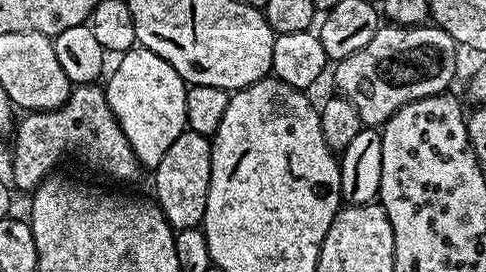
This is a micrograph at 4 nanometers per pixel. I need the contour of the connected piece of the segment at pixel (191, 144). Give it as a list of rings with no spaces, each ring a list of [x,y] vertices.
[[[185,129],[183,134],[170,144],[166,156],[154,167],[156,174],[156,198],[164,219],[172,225],[173,231],[194,230],[204,221],[206,196],[210,188],[212,167],[212,143],[209,135]]]

